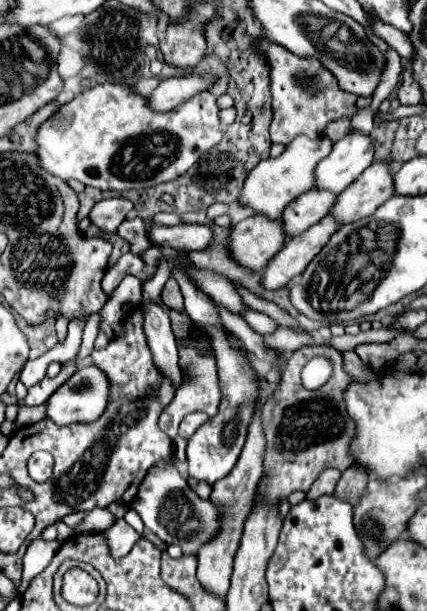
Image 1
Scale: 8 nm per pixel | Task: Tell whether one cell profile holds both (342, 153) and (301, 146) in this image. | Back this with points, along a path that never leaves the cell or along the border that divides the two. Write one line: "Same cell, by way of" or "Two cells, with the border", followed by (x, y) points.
Two cells, with the border (316, 188), (315, 170), (317, 164), (320, 163), (322, 159), (325, 159), (332, 152), (333, 144)

